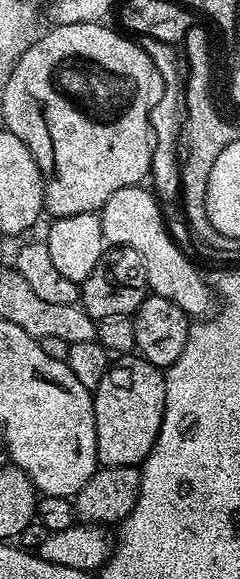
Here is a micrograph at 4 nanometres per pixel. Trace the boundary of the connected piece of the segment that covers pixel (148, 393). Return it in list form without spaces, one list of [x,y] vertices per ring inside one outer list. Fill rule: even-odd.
[[[120,355],[109,364],[94,391],[96,460],[101,466],[141,466],[150,455],[162,427],[166,407],[165,374],[139,355]]]

